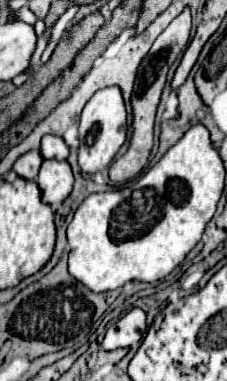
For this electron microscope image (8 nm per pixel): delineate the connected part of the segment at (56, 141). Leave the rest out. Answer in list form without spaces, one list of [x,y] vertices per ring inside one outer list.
[[[48,134],[48,136],[44,136],[42,142],[40,142],[40,154],[42,154],[42,158],[46,158],[46,160],[48,160],[48,158],[66,160],[68,154],[70,154],[70,150],[68,150],[68,146],[64,144],[64,140],[62,140],[60,136]]]

